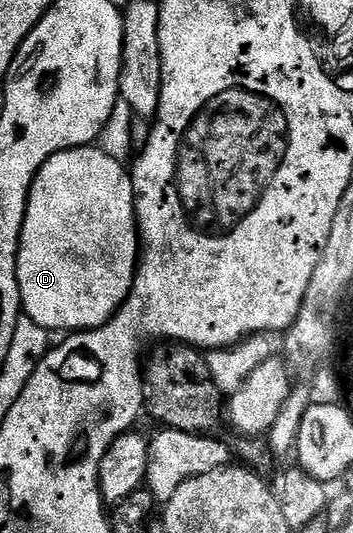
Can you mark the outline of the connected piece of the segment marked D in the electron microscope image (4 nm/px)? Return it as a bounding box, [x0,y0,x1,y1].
[17,146,140,334]

